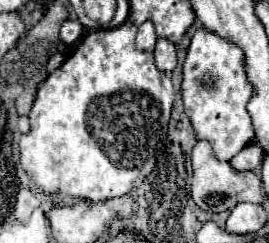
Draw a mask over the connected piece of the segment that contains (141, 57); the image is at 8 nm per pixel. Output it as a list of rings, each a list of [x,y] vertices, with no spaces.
[[[131,22],[109,30],[91,30],[79,42],[77,52],[39,86],[29,114],[31,132],[21,136],[19,148],[21,166],[43,192],[61,192],[63,198],[73,200],[109,200],[129,194],[155,168],[157,148],[167,136],[175,92],[171,78],[157,70],[153,52],[139,52],[135,48],[135,34],[137,26]]]

